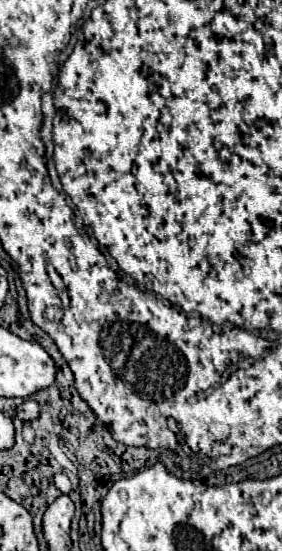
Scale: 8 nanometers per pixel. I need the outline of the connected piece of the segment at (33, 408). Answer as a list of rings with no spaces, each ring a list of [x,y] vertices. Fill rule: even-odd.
[[[34,399],[22,401],[16,411],[18,411],[18,417],[20,417],[22,421],[32,421],[32,419],[36,419],[36,417],[40,415],[40,407],[38,407],[38,403],[36,403]]]

